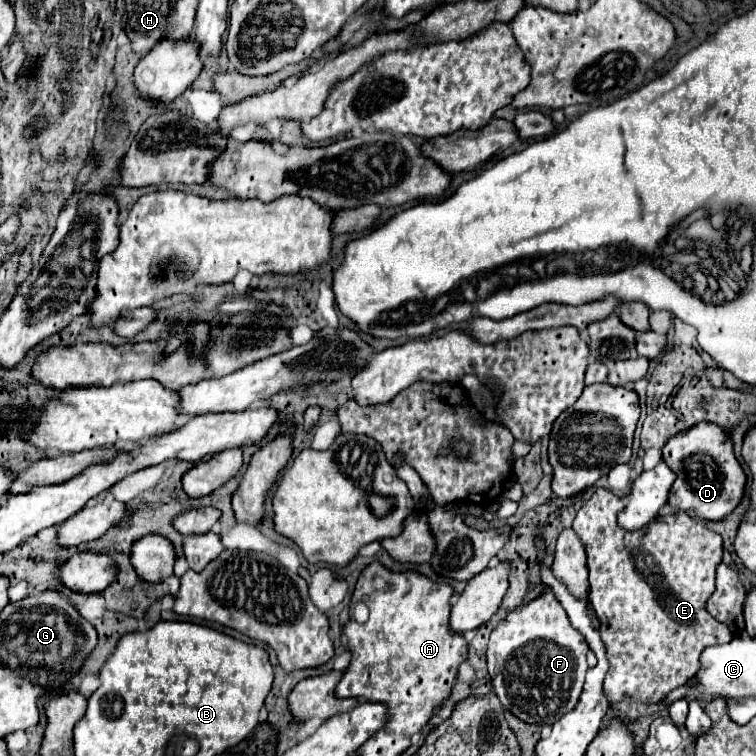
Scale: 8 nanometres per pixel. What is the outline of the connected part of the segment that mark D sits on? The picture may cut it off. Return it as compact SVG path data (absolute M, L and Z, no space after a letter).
M699 423L691 429L677 433L663 447L663 461L675 473L675 483L671 487L667 505L673 511L689 511L693 509L699 517L709 521L719 521L729 515L745 491L745 473L735 459L733 445L725 429L719 429L711 423Z

